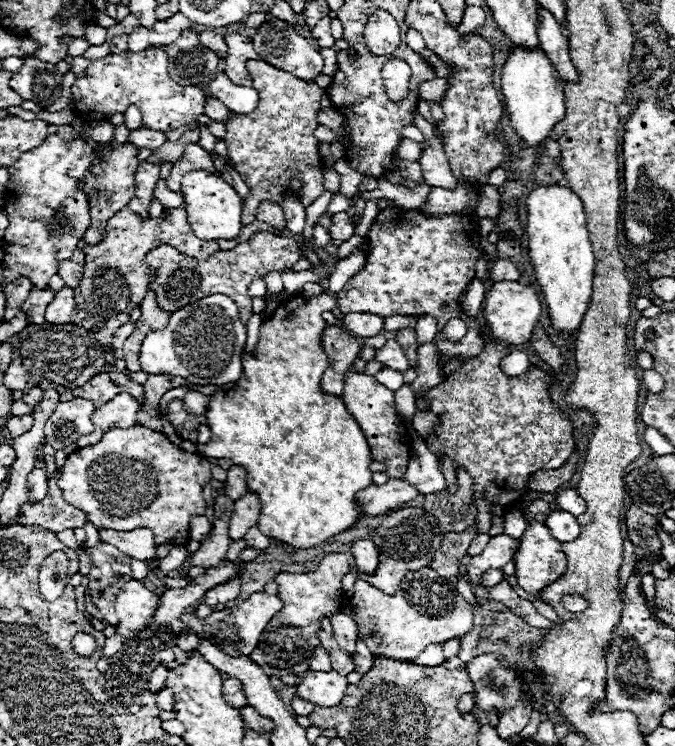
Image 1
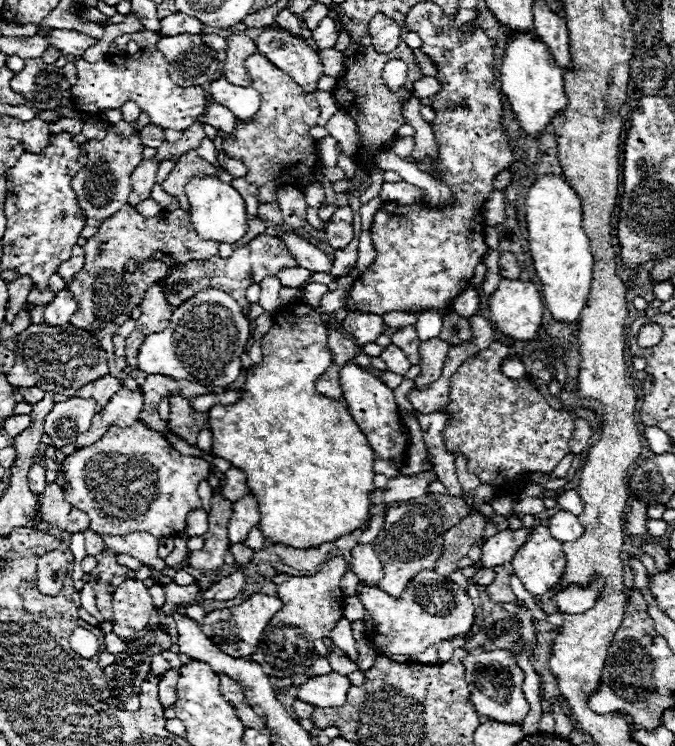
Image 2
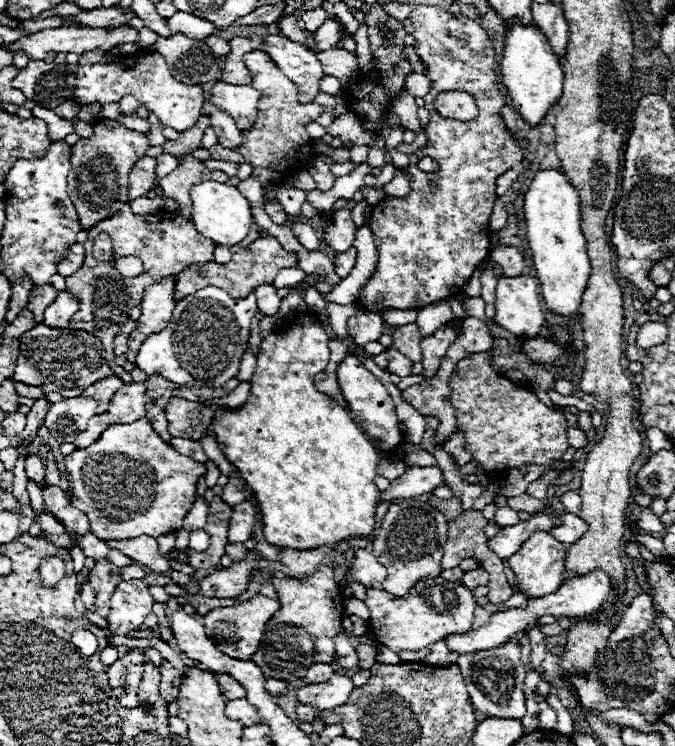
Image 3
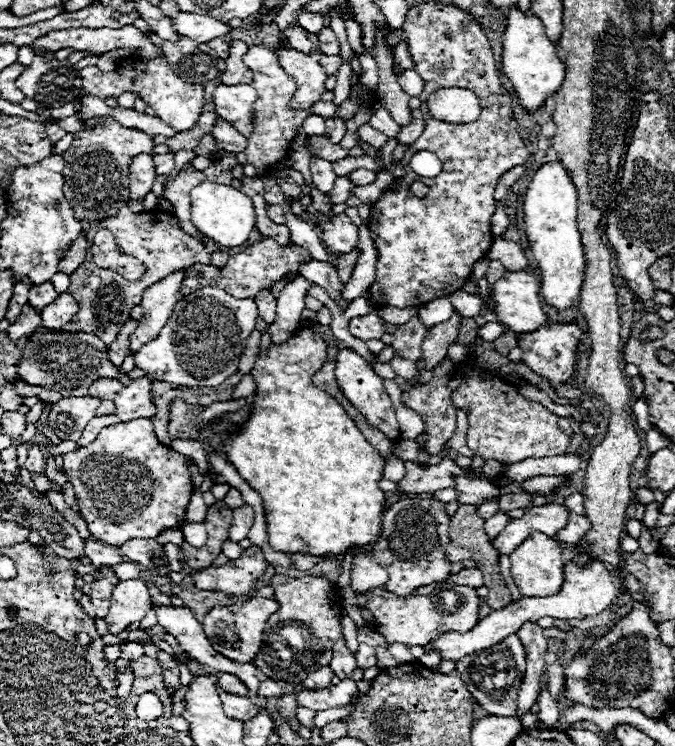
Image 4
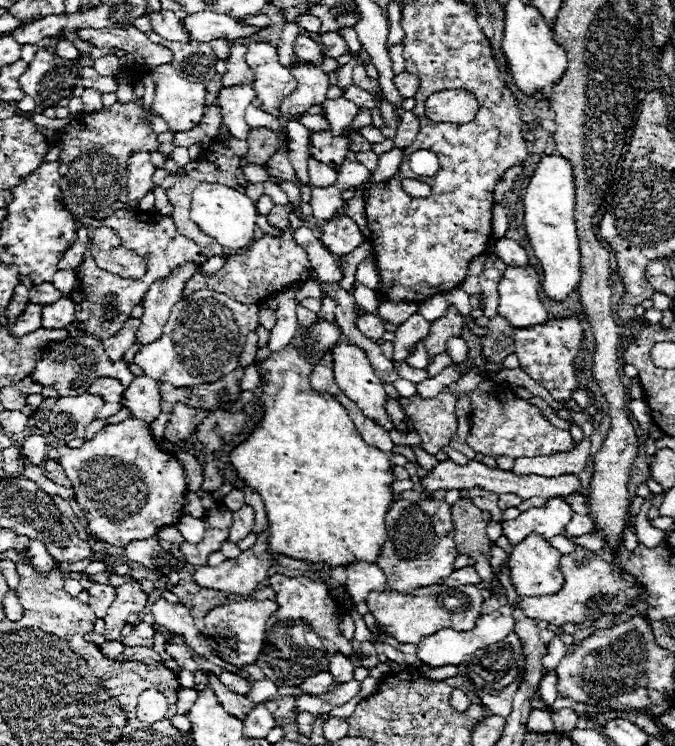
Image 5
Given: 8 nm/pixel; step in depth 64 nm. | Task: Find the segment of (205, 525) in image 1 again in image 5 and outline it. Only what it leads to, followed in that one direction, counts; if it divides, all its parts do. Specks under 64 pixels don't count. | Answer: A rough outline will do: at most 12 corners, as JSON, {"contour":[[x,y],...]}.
{"contour":[[194,492],[186,496],[186,514],[202,518],[206,508]]}

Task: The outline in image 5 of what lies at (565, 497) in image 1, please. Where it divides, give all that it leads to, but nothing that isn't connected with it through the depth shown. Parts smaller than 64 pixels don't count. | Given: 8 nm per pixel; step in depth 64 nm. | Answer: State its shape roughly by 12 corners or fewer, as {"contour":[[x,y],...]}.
{"contour":[[566,496],[572,512],[588,514],[586,496]]}

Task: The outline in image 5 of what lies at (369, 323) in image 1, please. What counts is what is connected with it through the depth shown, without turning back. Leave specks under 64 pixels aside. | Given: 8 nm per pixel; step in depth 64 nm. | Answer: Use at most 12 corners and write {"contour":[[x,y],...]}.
{"contour":[[376,314],[356,318],[356,328],[380,340],[386,332],[384,320]]}

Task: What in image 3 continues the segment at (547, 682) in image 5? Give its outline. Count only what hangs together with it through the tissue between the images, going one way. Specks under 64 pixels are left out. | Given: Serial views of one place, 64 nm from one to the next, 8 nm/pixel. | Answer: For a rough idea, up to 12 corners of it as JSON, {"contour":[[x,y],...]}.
{"contour":[[546,700],[540,706],[540,728],[554,730],[556,712]]}

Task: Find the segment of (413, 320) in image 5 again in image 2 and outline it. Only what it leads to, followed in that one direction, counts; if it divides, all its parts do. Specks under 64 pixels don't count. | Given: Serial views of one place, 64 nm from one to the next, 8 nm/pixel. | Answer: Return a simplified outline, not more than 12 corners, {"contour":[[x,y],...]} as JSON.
{"contour":[[414,326],[400,328],[392,342],[412,364],[420,362]]}

